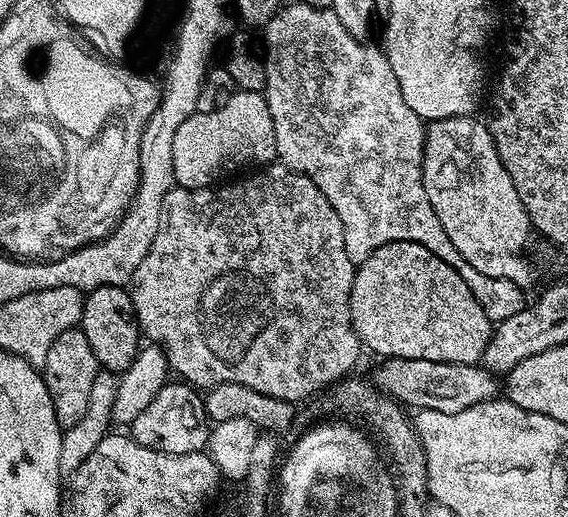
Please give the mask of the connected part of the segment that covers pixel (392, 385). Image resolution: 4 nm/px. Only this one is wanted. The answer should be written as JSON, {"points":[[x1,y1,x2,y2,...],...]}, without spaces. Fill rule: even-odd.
{"points":[[398,357,382,360,380,364,381,366,371,374,373,384,388,397,394,397,402,405,412,407,414,410,430,409,454,413,463,411,467,407,475,407,475,403,494,400,498,396,498,378,480,364,460,365,427,359,399,359]]}

